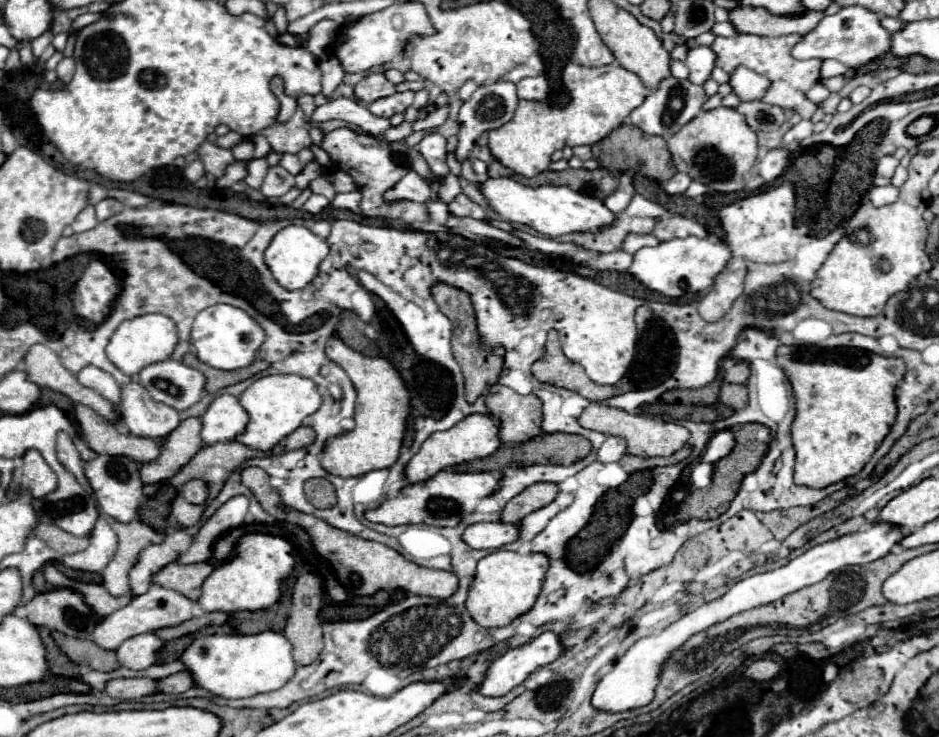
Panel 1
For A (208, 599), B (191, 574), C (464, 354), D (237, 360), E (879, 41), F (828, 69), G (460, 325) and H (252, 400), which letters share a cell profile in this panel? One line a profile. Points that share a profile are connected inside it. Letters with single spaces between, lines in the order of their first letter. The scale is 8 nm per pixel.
A
B
C G
D
E
F
H

